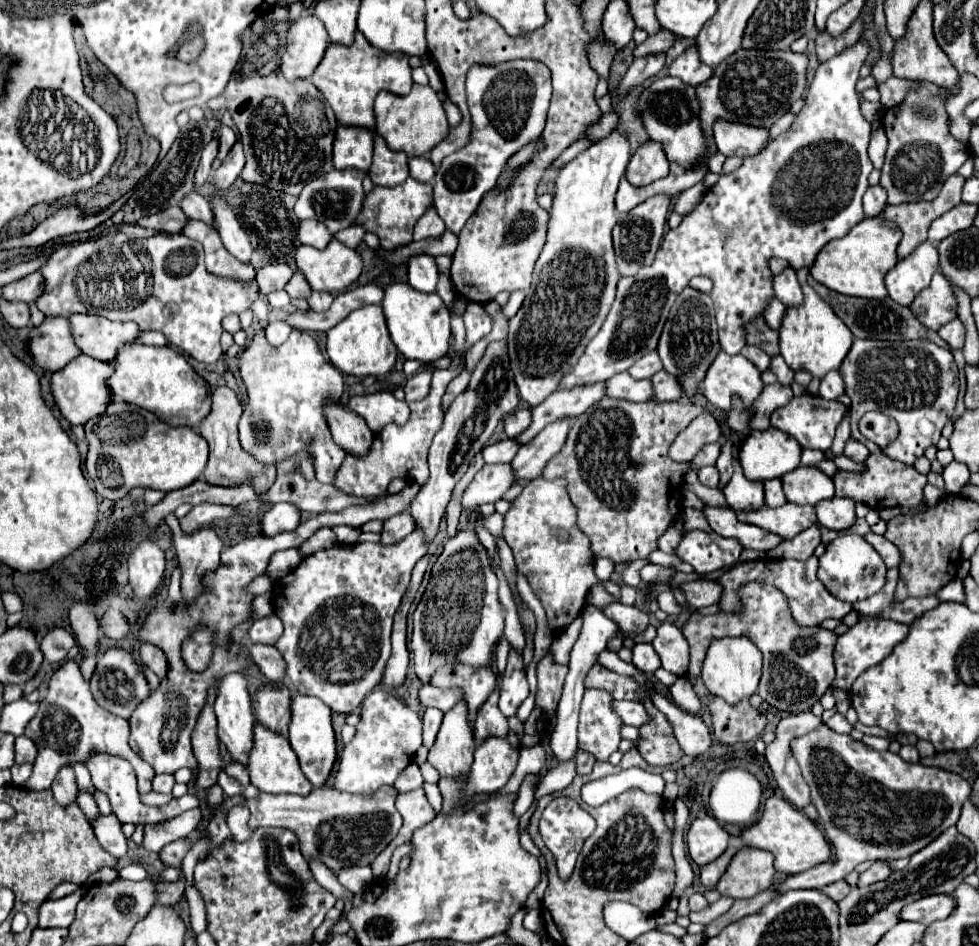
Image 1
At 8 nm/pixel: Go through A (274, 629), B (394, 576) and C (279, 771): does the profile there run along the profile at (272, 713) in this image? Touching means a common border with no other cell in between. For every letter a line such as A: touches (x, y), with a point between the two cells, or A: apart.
A: apart
B: touches (288, 687)
C: touches (270, 729)

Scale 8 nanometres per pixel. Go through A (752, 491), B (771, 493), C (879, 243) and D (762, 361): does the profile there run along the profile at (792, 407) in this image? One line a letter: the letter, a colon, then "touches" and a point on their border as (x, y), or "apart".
A: apart
B: apart
C: apart
D: apart

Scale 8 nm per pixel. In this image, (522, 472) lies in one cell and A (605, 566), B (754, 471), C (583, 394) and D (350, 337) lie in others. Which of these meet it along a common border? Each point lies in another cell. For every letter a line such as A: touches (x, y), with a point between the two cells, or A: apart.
A: apart
B: apart
C: touches (544, 428)
D: apart

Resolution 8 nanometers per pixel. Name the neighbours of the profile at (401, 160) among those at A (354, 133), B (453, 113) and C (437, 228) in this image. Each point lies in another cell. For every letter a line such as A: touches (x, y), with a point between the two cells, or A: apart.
A: touches (372, 153)
B: apart
C: apart

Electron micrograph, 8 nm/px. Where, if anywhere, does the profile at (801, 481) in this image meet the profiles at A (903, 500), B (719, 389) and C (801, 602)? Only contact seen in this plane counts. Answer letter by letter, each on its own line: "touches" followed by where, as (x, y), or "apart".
A: touches (833, 485)
B: apart
C: apart

